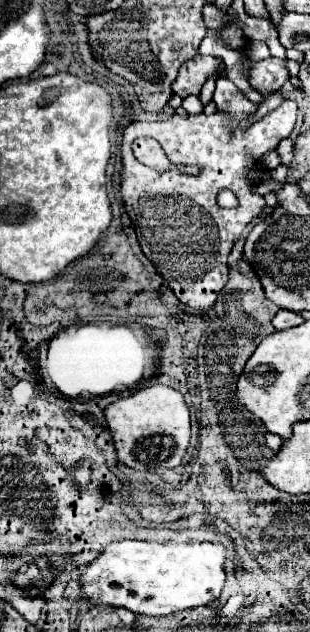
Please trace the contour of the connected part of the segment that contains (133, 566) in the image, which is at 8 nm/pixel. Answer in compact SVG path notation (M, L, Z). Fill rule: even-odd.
M143 542L109 544L81 574L83 596L99 598L103 606L121 606L135 614L165 616L211 604L225 584L225 546L221 542Z

